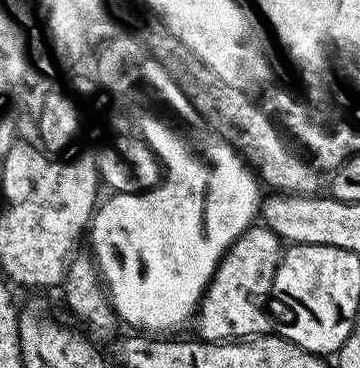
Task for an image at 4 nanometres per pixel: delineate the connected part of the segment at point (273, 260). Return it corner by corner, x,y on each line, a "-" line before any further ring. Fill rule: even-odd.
265,226
246,228
236,238
219,260
203,296
199,299
197,315
193,320
198,339
212,342
252,340
272,331
273,321
269,311
269,297
275,271
285,248
279,236

